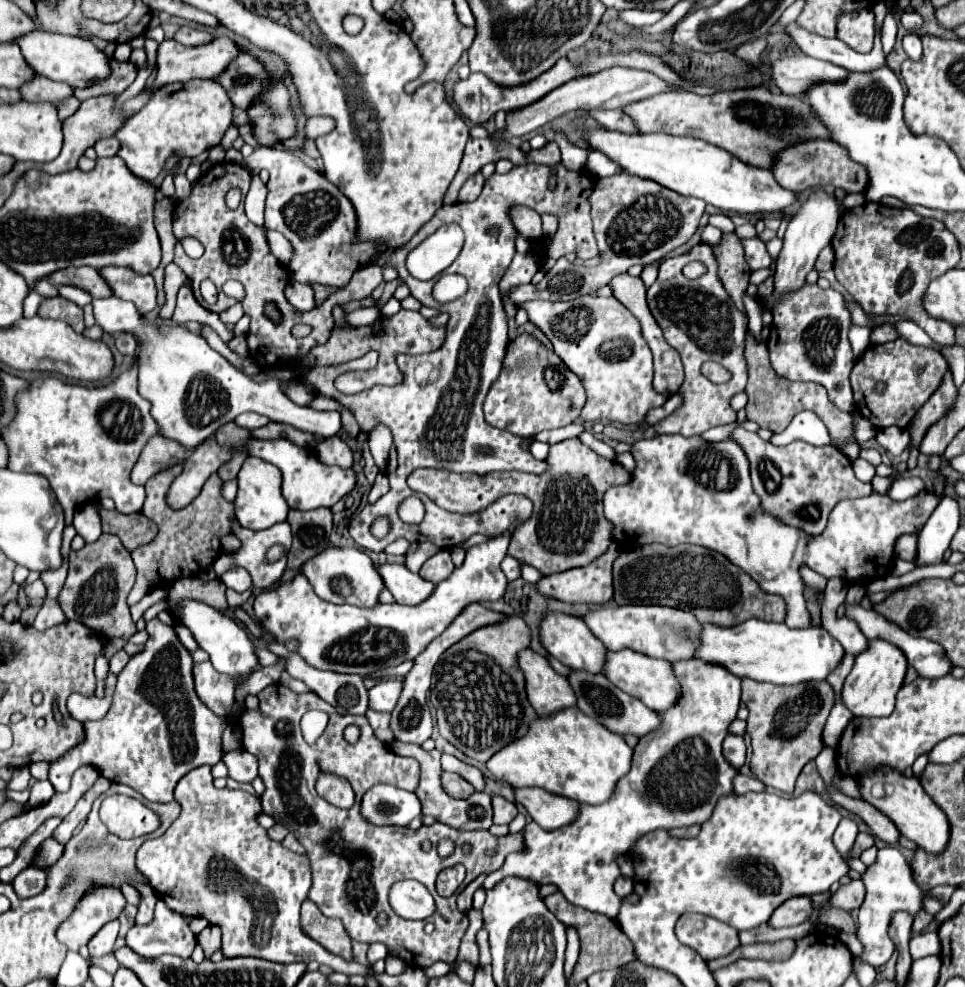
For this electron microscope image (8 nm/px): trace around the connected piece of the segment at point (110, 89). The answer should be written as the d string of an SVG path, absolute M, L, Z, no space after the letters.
M112 61L112 75L108 81L104 83L92 83L92 87L84 89L84 91L74 91L76 99L84 101L88 97L96 97L96 95L104 95L104 93L112 93L112 95L120 95L124 89L128 89L132 85L132 81L136 79L138 69L134 67L134 63L118 63Z

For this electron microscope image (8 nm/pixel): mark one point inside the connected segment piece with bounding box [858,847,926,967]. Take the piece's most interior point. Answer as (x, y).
(890, 887)

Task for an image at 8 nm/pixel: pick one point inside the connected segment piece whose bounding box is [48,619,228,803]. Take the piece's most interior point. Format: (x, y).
(157, 729)

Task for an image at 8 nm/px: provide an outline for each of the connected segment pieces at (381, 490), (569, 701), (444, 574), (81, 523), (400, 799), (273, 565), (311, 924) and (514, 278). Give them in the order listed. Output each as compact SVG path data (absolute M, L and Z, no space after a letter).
M378 473L376 481L374 481L374 485L372 485L372 491L370 491L370 495L368 495L368 501L374 503L374 501L380 499L384 493L388 493L388 477L386 477L386 473Z
M524 649L520 653L520 669L526 675L528 699L540 717L576 707L576 695L574 689L568 687L568 679L554 673L544 655Z
M438 551L436 555L432 555L420 569L420 577L432 581L432 583L440 583L444 579L450 577L450 573L454 571L454 563L448 551Z
M86 503L74 513L74 527L78 535L82 535L88 543L96 541L102 535L102 519L100 511L94 503Z
M376 785L362 797L362 813L364 819L376 825L406 827L422 813L422 805L410 791L392 785Z
M236 523L234 535L242 541L242 547L236 553L222 553L216 559L216 563L212 565L216 575L220 577L236 565L236 567L244 567L250 573L254 587L258 587L258 589L272 587L282 577L282 573L286 569L286 555L288 555L290 545L292 545L290 525L288 523L276 523L274 527L268 527L268 529L262 529L262 531L252 531L252 529L244 529Z
M310 901L302 903L300 927L310 939L320 943L324 949L332 951L334 955L352 957L352 939L348 937L340 919L324 917Z
M516 253L512 265L508 267L508 271L504 273L502 281L500 281L500 295L502 295L502 301L504 301L504 309L506 313L510 315L508 319L514 317L516 309L514 309L514 303L510 301L510 293L514 287L518 285L524 285L524 283L530 283L530 279L534 277L534 273L538 271L540 267L540 261L538 261L538 253L530 253L530 255L520 255Z

